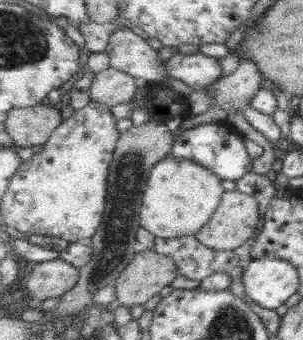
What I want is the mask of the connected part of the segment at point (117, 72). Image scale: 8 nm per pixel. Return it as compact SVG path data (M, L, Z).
M112 66L97 73L90 88L92 101L100 101L110 106L122 102L130 103L136 94L138 94L138 77Z

